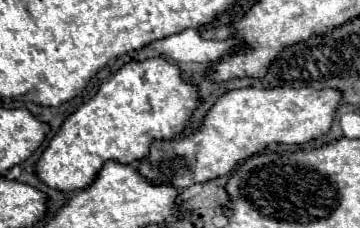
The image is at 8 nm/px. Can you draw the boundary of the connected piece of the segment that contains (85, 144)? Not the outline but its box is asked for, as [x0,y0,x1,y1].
[36,57,200,191]

